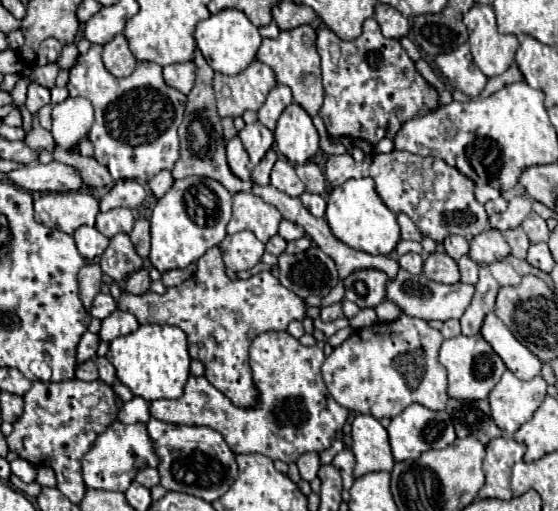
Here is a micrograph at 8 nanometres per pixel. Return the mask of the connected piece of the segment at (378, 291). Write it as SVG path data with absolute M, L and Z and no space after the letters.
M360 270L344 280L344 298L358 308L376 308L386 300L386 274L380 270Z

